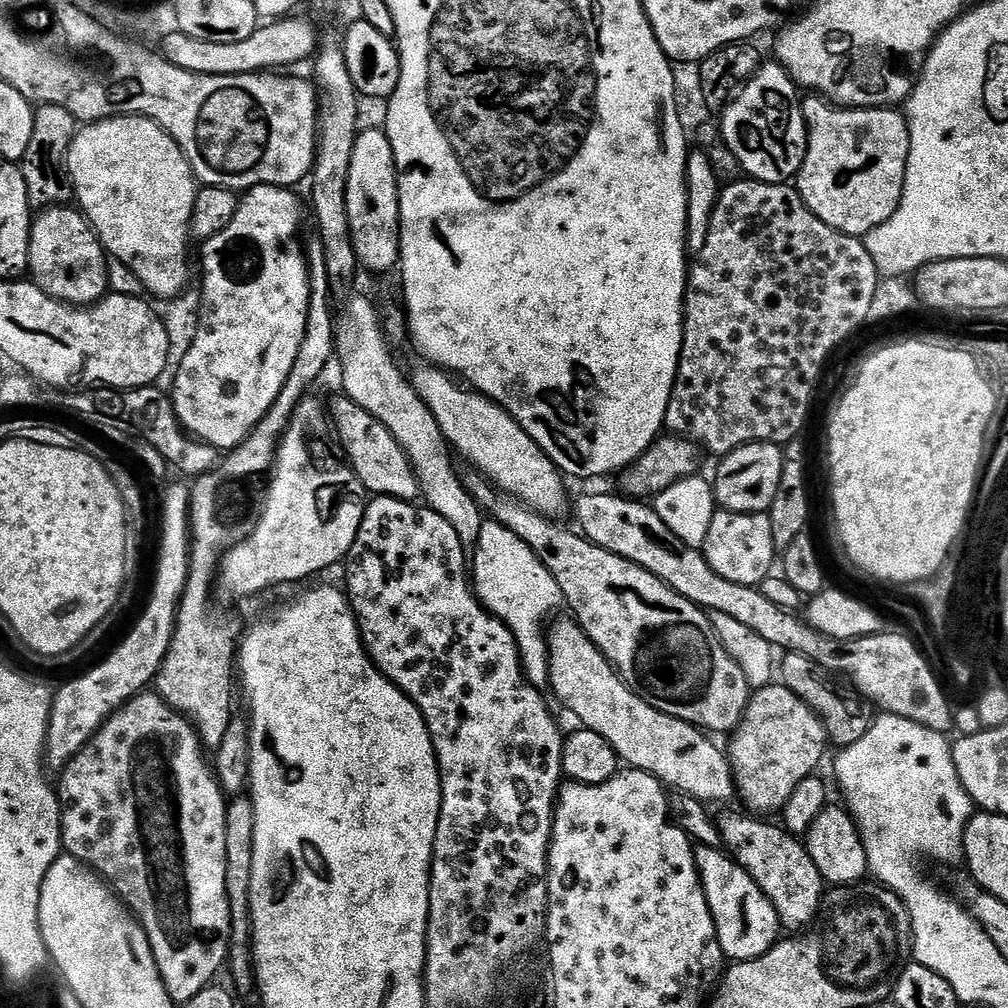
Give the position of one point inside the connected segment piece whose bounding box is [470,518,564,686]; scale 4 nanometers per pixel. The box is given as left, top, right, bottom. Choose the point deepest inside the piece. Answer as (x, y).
(509, 580)

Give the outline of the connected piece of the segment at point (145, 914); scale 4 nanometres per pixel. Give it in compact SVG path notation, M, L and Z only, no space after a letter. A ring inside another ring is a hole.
M145 690L127 704L123 704L117 712L102 725L92 736L92 741L76 755L76 757L62 769L64 776L58 783L58 795L60 797L60 838L65 853L78 858L83 864L88 865L94 872L99 872L101 877L114 889L121 901L134 913L148 941L152 943L154 962L160 971L160 977L164 980L166 994L170 994L173 1005L183 1006L204 988L207 988L217 978L220 967L229 963L229 940L231 938L231 914L227 888L225 884L225 872L216 869L207 869L202 857L202 840L196 840L194 832L194 802L200 798L206 798L206 794L212 794L214 784L217 782L215 771L204 761L206 749L200 743L200 735L192 727L190 721L179 712L174 711L168 704L152 690Z

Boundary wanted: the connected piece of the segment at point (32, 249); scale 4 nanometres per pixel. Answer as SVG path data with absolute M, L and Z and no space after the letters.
M75 207L45 208L33 219L32 237L28 239L30 280L56 300L87 306L104 299L109 291L107 263L104 245L84 213Z

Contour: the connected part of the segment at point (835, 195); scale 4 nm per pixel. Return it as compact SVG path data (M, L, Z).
M816 94L809 95L803 101L802 107L808 125L808 149L800 173L794 180L795 187L808 209L818 218L822 218L826 226L863 238L885 224L900 205L910 154L908 117L892 106L841 108Z

